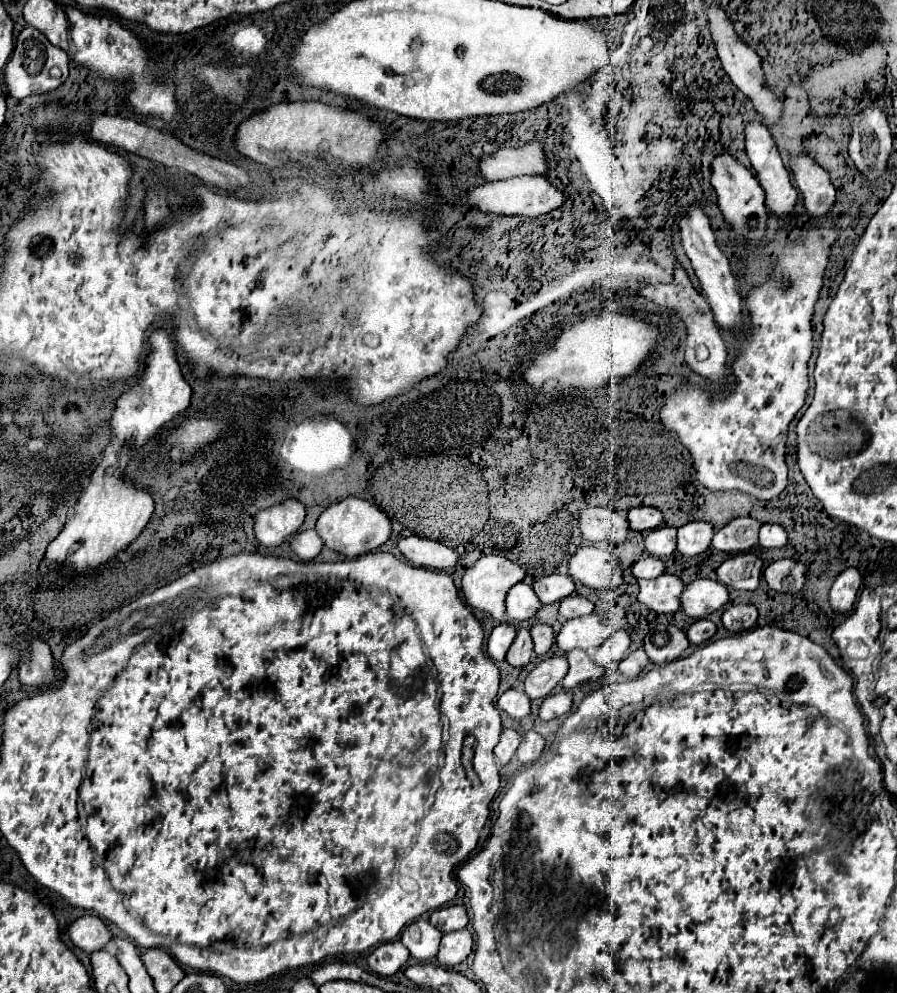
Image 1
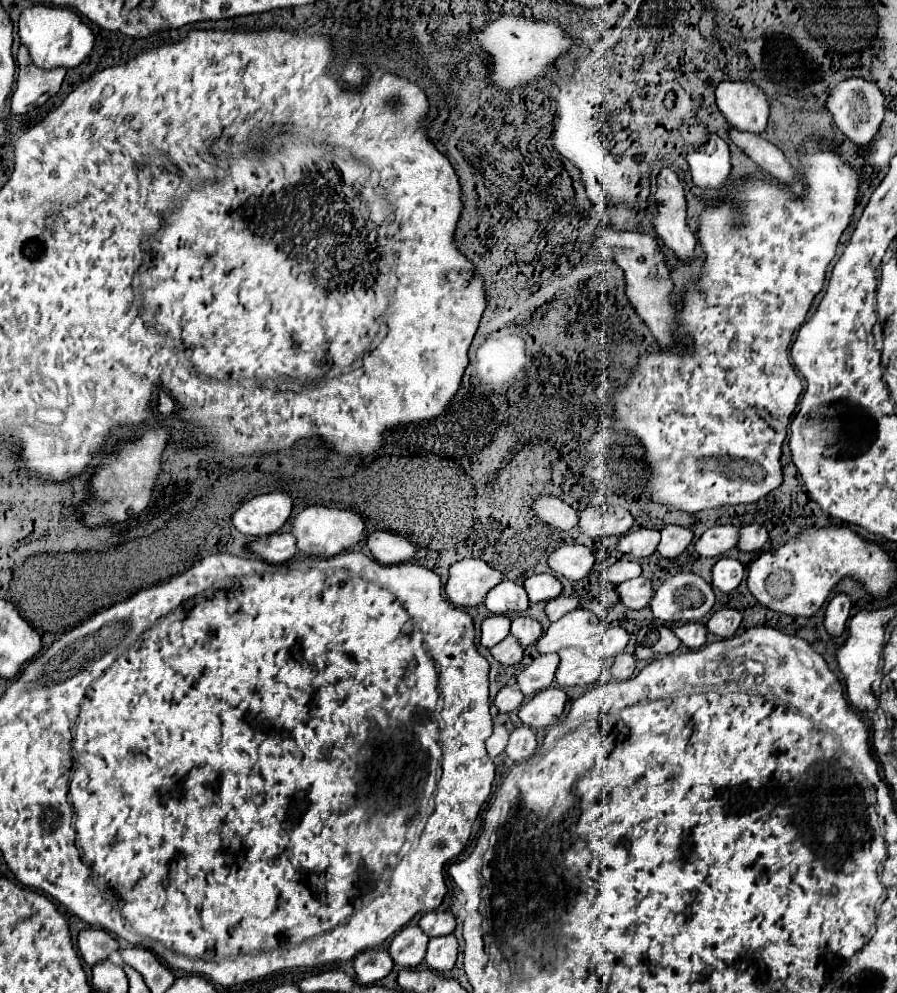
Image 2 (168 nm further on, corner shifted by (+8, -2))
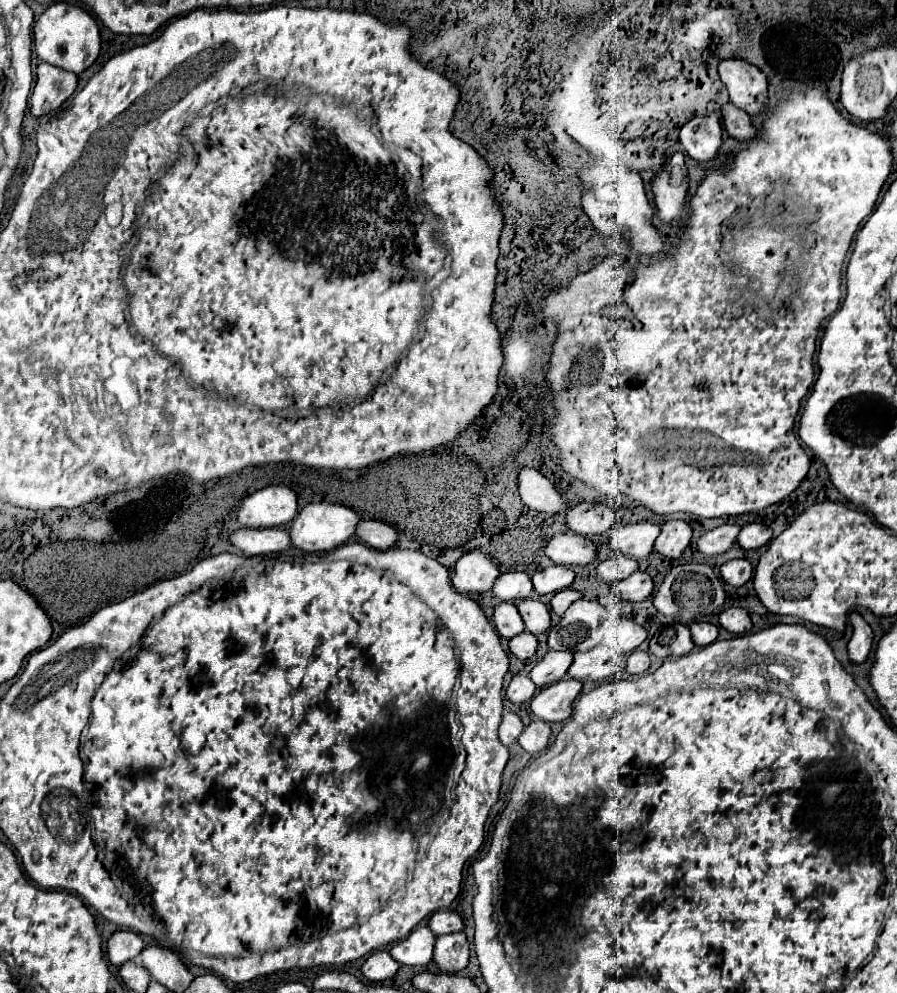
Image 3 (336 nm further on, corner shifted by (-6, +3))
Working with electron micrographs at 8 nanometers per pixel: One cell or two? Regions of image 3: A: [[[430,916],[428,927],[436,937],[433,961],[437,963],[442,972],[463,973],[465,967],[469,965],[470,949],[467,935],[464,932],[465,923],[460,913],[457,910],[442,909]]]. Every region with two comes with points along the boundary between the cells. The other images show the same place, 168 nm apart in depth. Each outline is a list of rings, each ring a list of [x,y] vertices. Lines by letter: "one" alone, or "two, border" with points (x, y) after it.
A: two, border (463, 931), (445, 933), (436, 937)

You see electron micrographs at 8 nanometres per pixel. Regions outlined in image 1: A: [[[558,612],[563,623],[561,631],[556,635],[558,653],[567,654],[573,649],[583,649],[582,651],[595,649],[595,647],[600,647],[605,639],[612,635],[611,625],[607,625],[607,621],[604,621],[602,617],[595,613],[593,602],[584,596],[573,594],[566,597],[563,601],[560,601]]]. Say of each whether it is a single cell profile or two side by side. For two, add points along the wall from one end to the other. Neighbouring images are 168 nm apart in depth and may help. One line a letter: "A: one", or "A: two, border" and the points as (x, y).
A: two, border (594, 612), (575, 616), (563, 623)

